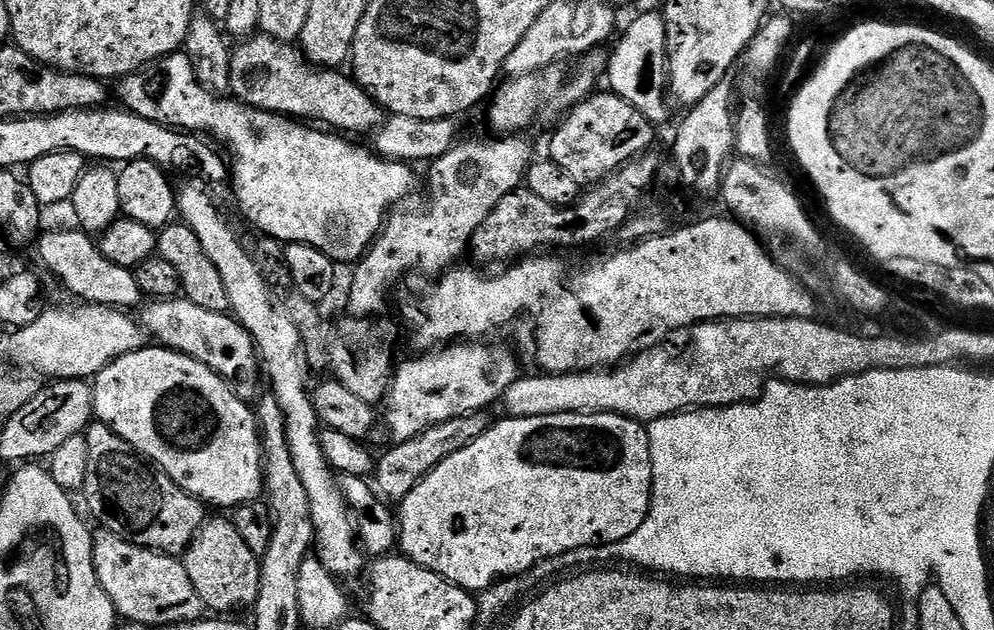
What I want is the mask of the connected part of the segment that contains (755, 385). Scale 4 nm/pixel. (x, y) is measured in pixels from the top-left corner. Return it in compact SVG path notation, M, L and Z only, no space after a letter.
M775 316L769 320L709 320L707 324L692 324L672 332L658 346L639 352L631 360L611 370L595 372L567 372L561 376L551 374L521 375L502 397L502 405L509 417L538 418L550 414L571 412L617 412L631 420L651 422L676 412L698 408L728 408L731 404L746 404L764 391L768 380L779 368L788 375L792 386L823 386L848 376L868 372L868 334L843 332L820 324L819 319L799 320L789 316Z

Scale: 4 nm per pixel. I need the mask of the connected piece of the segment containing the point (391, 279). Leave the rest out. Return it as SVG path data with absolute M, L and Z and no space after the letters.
M504 134L504 135L501 135L499 138L492 138L492 139L496 139L496 140L464 140L464 141L462 141L463 139L461 139L459 142L453 143L452 148L446 154L442 154L436 160L431 161L430 168L432 168L432 173L430 173L428 176L428 201L425 202L424 208L418 209L417 212L411 212L410 209L404 208L404 207L401 207L399 210L393 211L391 213L391 215L389 215L388 219L385 220L384 227L381 228L380 234L379 234L379 236L377 236L374 243L372 243L371 248L369 248L368 251L365 252L364 257L362 257L360 259L360 261L355 265L354 271L356 271L356 277L353 278L352 289L350 289L348 292L348 312L347 312L347 315L349 317L352 317L352 318L376 318L376 317L379 317L376 315L378 315L379 312L382 311L383 308L387 306L388 295L391 294L392 288L396 288L399 286L400 279L402 279L403 276L412 276L415 274L415 272L417 272L417 274L420 276L432 276L431 278L436 278L436 277L439 277L441 274L449 271L449 269L451 269L453 267L453 265L455 265L457 263L457 261L459 261L456 259L458 259L459 256L463 254L463 252L465 255L465 253L467 253L469 251L470 245L472 243L472 235L474 234L474 230L478 230L478 226L482 226L482 222L486 222L486 218L490 218L490 214L494 210L494 206L498 206L498 202L502 202L502 198L506 198L506 194L510 194L516 188L521 187L521 185L523 185L525 183L525 180L526 180L526 177L528 174L528 169L534 160L534 155L532 156L532 148L530 145L527 144L526 141L524 141L525 137L523 135L520 135L520 134Z

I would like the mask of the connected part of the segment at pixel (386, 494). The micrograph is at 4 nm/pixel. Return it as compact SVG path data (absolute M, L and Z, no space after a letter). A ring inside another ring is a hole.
M474 412L470 416L450 418L450 422L438 422L438 426L430 426L426 430L422 430L422 434L418 434L406 442L393 443L392 449L382 453L381 456L379 453L378 459L375 461L374 475L370 480L372 488L385 502L404 500L406 494L410 494L414 490L414 486L418 486L420 479L433 472L442 462L446 462L446 458L450 458L450 454L470 446L470 442L477 440L488 429L490 420L487 420L486 417L484 412Z

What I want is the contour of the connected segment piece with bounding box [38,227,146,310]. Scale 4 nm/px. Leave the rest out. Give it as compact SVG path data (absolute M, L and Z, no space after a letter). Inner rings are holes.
M64 228L61 232L45 231L39 237L41 262L60 279L60 284L66 291L77 296L77 301L121 310L133 310L136 307L139 309L145 303L146 297L138 286L135 271L114 266L114 262L110 262L110 258L102 254L99 243L89 233L72 228Z

